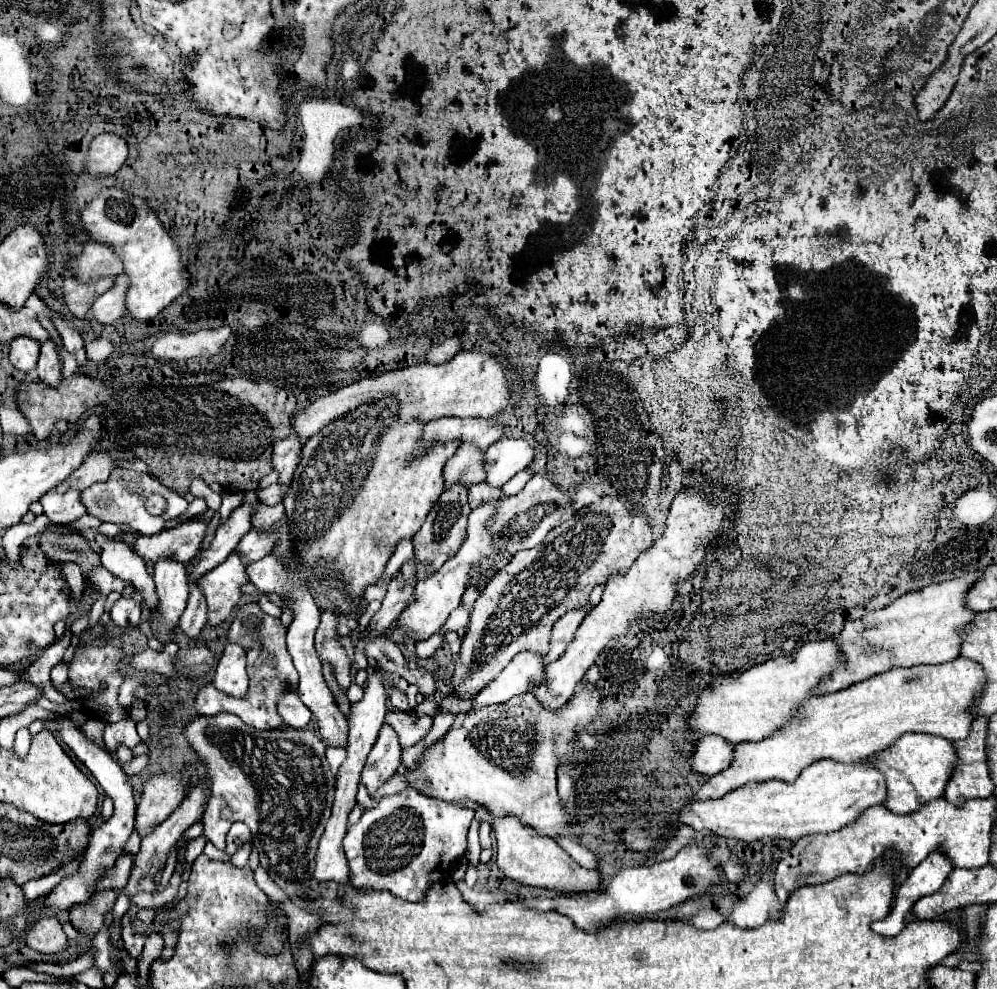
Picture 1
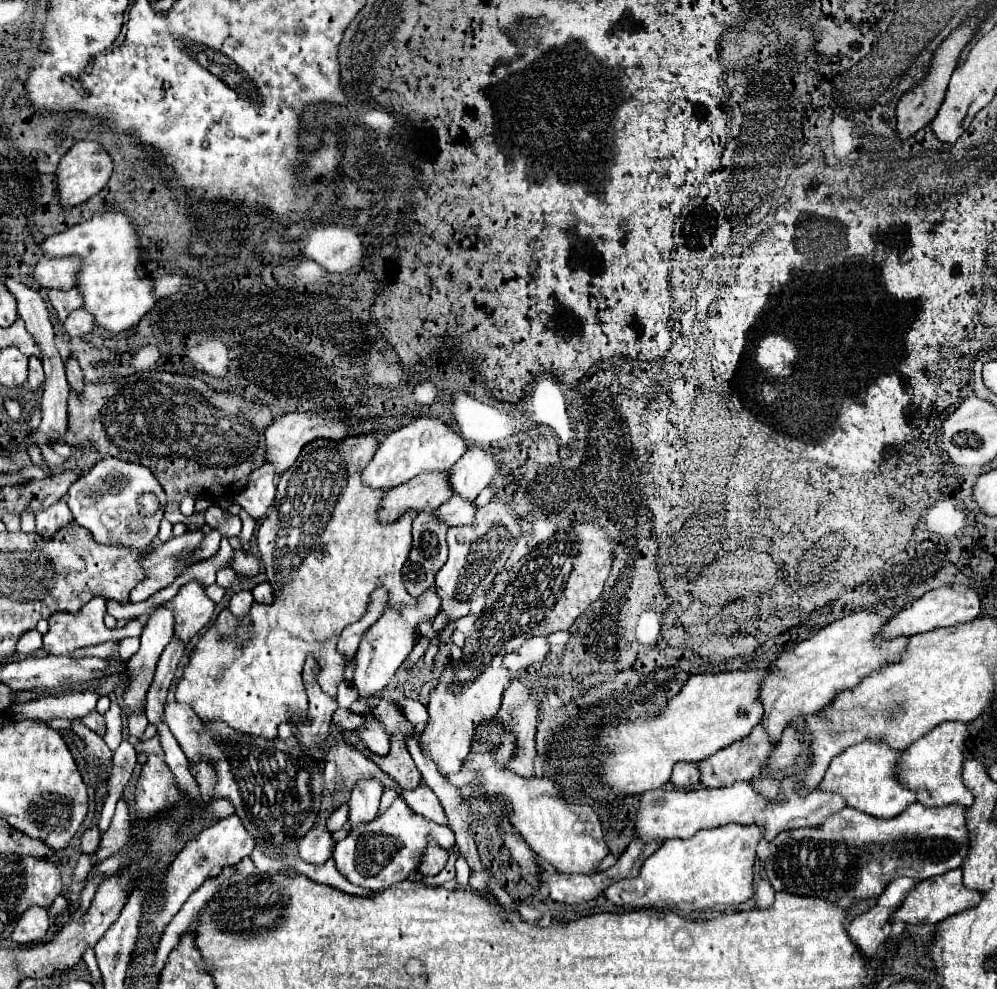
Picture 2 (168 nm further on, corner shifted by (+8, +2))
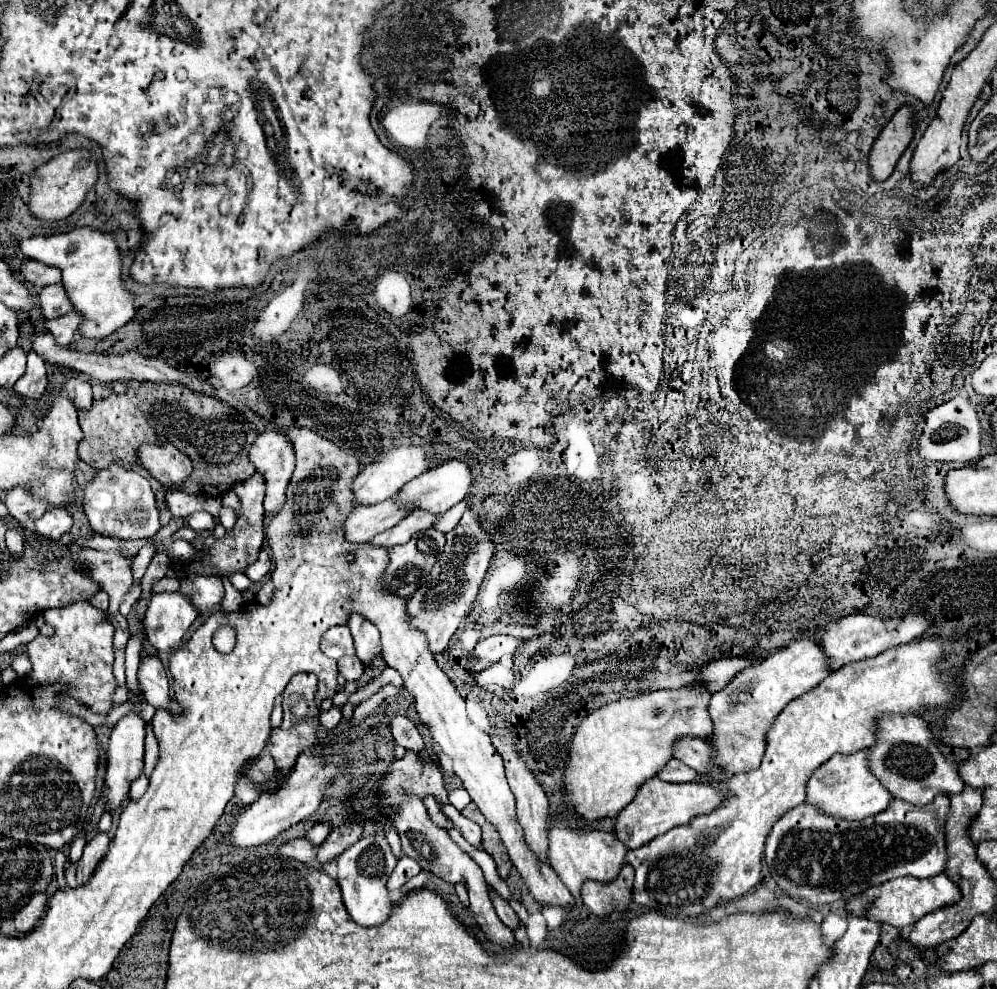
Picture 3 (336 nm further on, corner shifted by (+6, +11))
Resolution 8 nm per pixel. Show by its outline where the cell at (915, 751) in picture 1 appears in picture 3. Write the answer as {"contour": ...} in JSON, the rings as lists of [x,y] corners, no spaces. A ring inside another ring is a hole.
{"contour":[[[859,750],[855,754],[835,754],[821,768],[817,768],[807,780],[807,804],[817,806],[825,814],[833,818],[845,820],[863,820],[883,812],[893,796],[881,786],[881,782],[869,772],[867,750]]]}

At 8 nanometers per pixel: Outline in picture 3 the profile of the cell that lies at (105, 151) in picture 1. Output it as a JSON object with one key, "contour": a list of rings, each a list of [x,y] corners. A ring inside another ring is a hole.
{"contour":[[[69,150],[49,160],[47,164],[39,166],[29,178],[29,182],[31,182],[31,196],[29,196],[27,206],[29,206],[31,216],[35,216],[37,220],[55,222],[55,220],[67,218],[81,206],[87,190],[91,190],[93,184],[97,182],[97,164],[89,160],[87,152]]]}

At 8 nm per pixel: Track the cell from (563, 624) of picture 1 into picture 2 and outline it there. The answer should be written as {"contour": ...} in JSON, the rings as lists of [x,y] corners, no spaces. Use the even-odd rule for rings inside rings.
{"contour":[[[539,635],[539,637],[531,637],[527,643],[523,643],[517,651],[505,655],[503,659],[503,665],[509,669],[509,671],[519,671],[521,667],[527,667],[531,663],[539,663],[547,657],[549,653],[549,643],[547,643],[547,637],[545,635]]]}

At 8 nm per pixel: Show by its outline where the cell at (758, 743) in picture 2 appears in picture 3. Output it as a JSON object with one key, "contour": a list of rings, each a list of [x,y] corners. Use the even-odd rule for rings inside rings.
{"contour":[[[685,736],[675,742],[673,756],[681,762],[685,762],[689,768],[693,768],[697,774],[711,774],[715,780],[725,780],[731,774],[725,774],[713,766],[713,746],[703,738]]]}

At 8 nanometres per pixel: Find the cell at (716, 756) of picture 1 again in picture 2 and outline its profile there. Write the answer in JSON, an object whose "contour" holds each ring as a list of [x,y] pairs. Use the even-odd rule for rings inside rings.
{"contour":[[[677,763],[673,767],[671,783],[677,787],[689,787],[699,783],[699,765],[697,763]]]}

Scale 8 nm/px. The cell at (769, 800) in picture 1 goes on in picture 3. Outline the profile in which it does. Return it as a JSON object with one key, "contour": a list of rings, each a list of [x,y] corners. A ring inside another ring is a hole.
{"contour":[[[653,778],[645,782],[645,786],[641,786],[637,792],[637,798],[633,798],[633,802],[629,802],[629,806],[625,806],[625,810],[615,816],[615,838],[625,842],[627,848],[639,848],[655,836],[669,832],[673,826],[681,826],[699,814],[713,812],[723,804],[723,800],[725,796],[717,792],[709,782],[671,784]]]}

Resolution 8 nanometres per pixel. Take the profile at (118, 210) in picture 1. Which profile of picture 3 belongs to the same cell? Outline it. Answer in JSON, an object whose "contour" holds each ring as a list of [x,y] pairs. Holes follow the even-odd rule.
{"contour":[[[75,228],[65,234],[55,236],[31,236],[19,242],[21,252],[29,260],[43,262],[61,270],[65,292],[77,314],[83,316],[79,334],[85,338],[103,340],[121,326],[125,326],[135,316],[133,296],[125,290],[121,280],[121,254],[111,234],[103,234],[91,228]]]}

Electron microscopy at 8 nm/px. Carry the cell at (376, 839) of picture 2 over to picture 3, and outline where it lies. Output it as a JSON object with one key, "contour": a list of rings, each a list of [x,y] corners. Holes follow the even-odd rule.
{"contour":[[[381,830],[367,832],[357,844],[349,846],[339,858],[337,858],[337,882],[343,894],[343,904],[351,916],[353,922],[359,926],[371,928],[379,926],[387,920],[391,914],[391,898],[387,896],[387,878],[391,876],[393,868],[397,864],[397,858],[391,854],[391,848],[387,844],[387,838]]]}

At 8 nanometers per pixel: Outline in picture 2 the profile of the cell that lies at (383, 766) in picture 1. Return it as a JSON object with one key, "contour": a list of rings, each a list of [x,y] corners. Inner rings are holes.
{"contour":[[[361,779],[353,785],[351,799],[349,799],[349,825],[351,827],[363,821],[375,819],[379,811],[381,793],[383,793],[383,785],[379,783],[379,779]]]}

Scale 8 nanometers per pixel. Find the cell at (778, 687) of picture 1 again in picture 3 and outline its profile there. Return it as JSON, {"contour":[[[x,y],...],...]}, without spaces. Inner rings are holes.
{"contour":[[[699,684],[677,690],[661,690],[635,698],[621,698],[587,714],[569,742],[569,760],[563,774],[563,794],[583,820],[579,826],[603,820],[623,810],[637,794],[637,788],[657,776],[669,762],[673,744],[681,736],[709,738],[713,722],[707,712],[711,694]]]}

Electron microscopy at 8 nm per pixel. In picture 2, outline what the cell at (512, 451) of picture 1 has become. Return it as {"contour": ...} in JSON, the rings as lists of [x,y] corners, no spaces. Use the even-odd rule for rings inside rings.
{"contour":[[[473,447],[449,469],[449,481],[457,495],[475,499],[493,481],[497,471],[497,457],[483,447]]]}

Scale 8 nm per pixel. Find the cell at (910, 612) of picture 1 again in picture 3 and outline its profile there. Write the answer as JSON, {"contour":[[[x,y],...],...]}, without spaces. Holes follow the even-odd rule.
{"contour":[[[799,638],[787,648],[779,648],[763,662],[757,662],[757,666],[735,676],[735,680],[721,692],[715,692],[709,700],[713,734],[707,740],[715,748],[715,764],[729,774],[755,770],[765,752],[765,734],[773,726],[777,714],[791,700],[813,690],[813,686],[817,686],[827,674],[827,658],[819,642],[813,638]]]}

